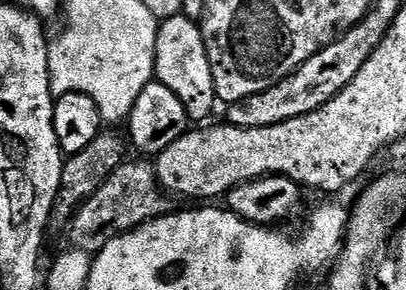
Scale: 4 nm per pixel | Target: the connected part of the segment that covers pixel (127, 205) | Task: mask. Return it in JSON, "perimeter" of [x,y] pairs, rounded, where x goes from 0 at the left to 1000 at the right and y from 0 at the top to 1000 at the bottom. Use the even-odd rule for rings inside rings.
{"perimeter":[[[313,552],[286,576],[246,634],[234,669],[222,672],[200,700],[202,710],[182,738],[172,766],[172,838],[185,862],[204,862],[227,879],[241,872],[273,834],[278,821],[296,817],[357,766],[372,766],[379,752],[397,752],[411,734],[411,679],[394,659],[384,631],[384,586],[367,555],[340,552],[328,559]]]}

